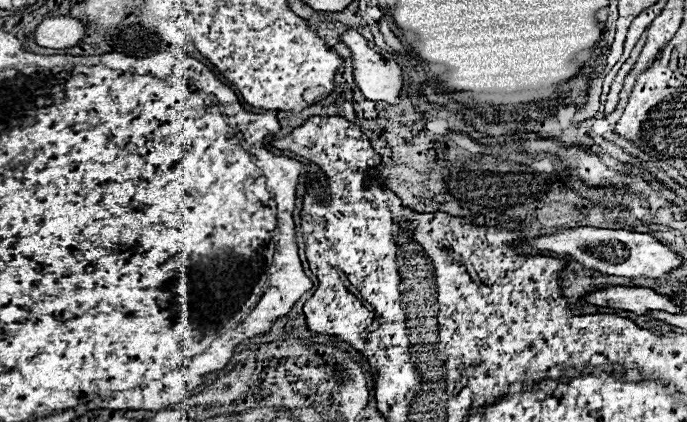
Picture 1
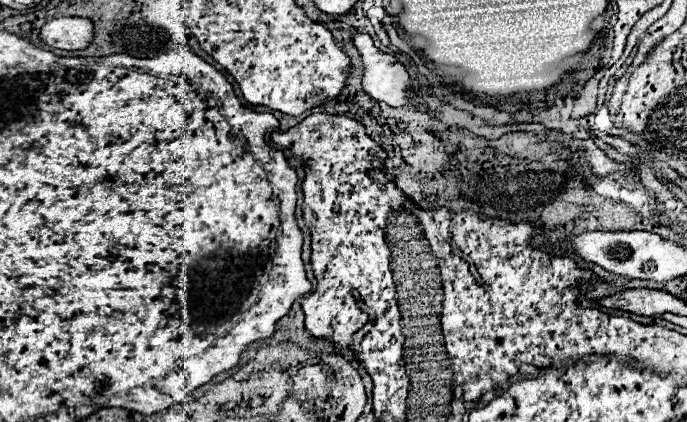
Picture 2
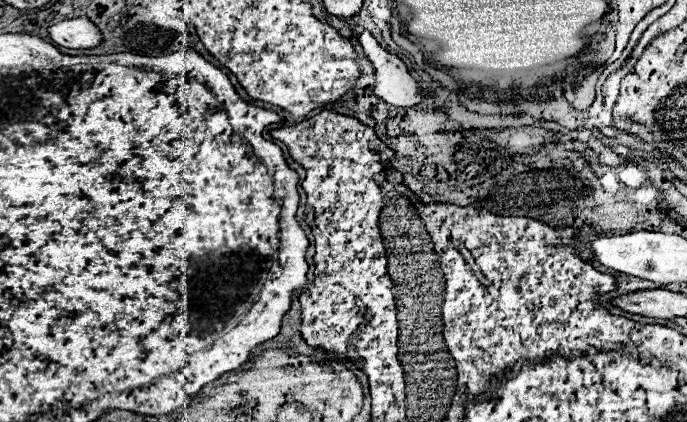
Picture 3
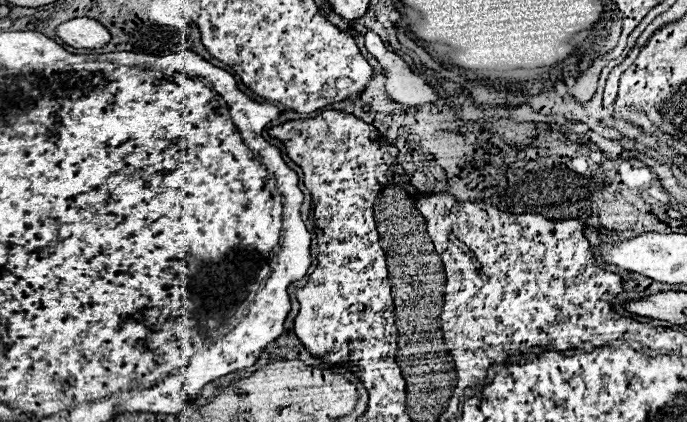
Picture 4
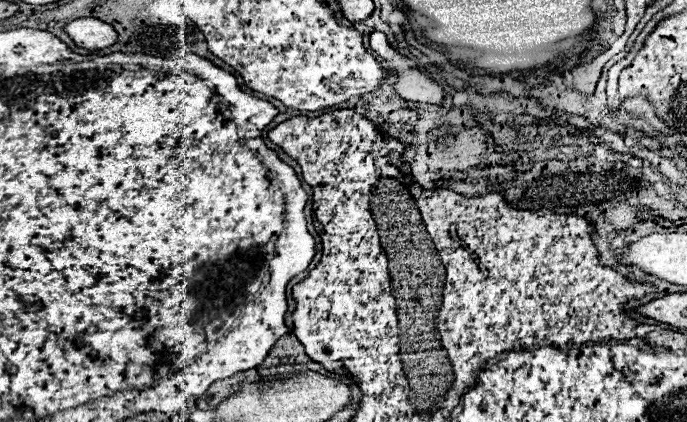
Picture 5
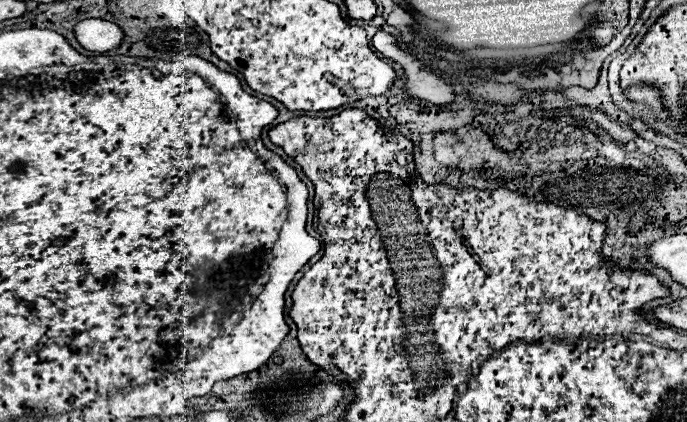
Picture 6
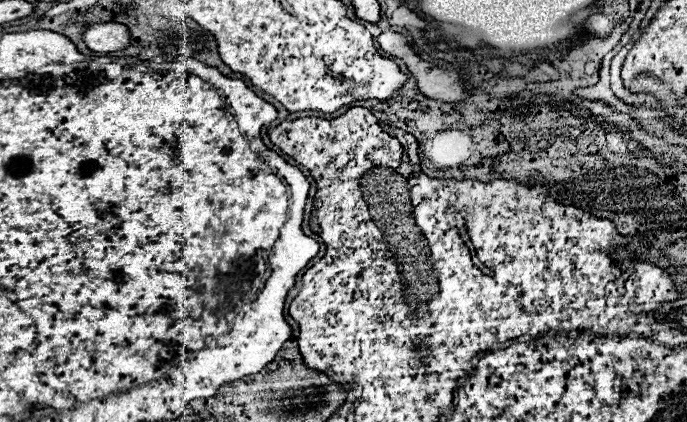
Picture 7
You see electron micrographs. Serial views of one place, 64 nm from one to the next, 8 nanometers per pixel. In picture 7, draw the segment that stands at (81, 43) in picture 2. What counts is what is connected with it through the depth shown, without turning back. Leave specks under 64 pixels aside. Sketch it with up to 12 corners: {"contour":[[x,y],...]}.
{"contour":[[92,22],[82,40],[94,52],[128,46],[130,32],[116,22]]}

